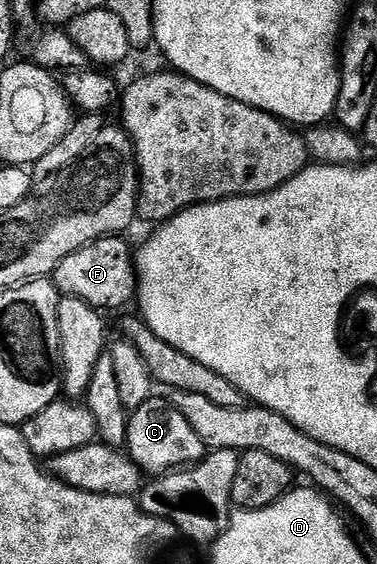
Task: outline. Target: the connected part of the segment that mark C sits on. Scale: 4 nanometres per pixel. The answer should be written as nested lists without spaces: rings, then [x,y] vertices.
[[[160,396],[148,398],[139,409],[129,414],[129,431],[127,432],[127,453],[133,462],[149,476],[168,474],[170,470],[179,470],[193,463],[201,461],[207,453],[203,440],[199,440],[199,434],[191,424],[187,424],[183,414],[173,407],[172,401],[165,402]]]

